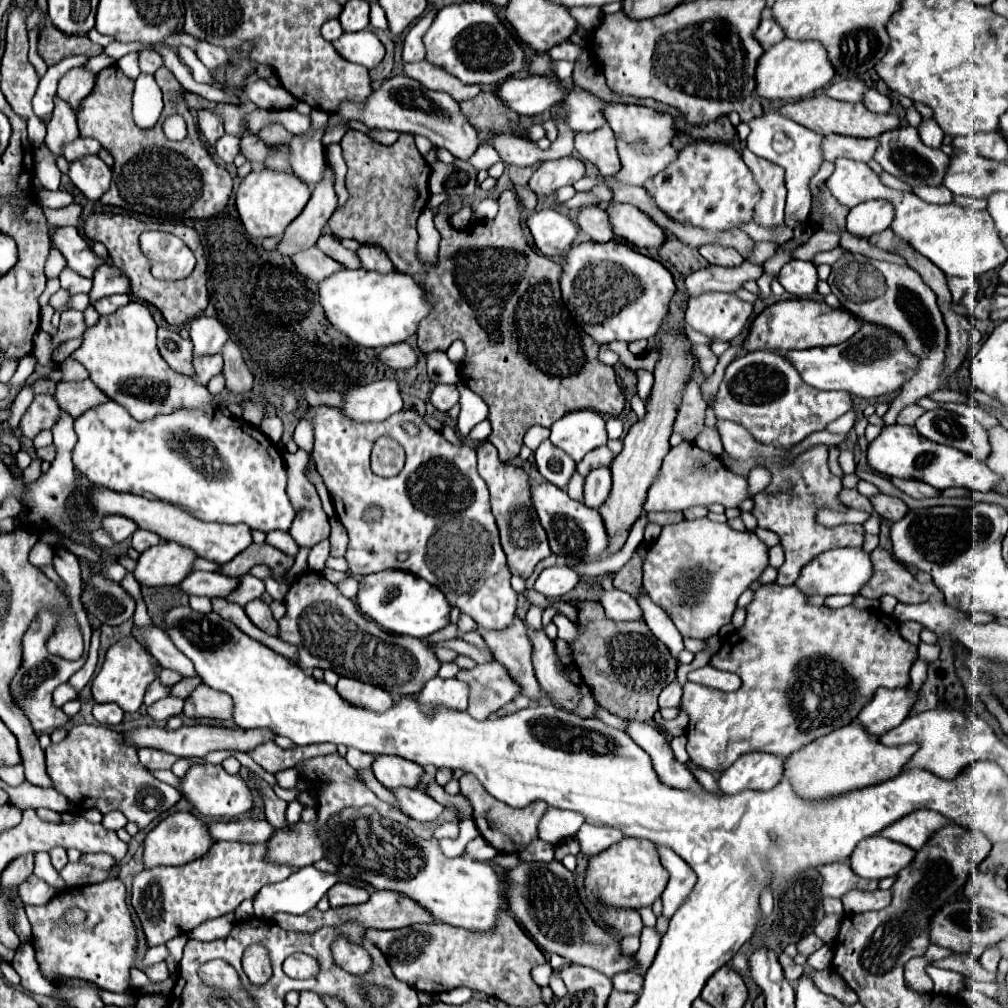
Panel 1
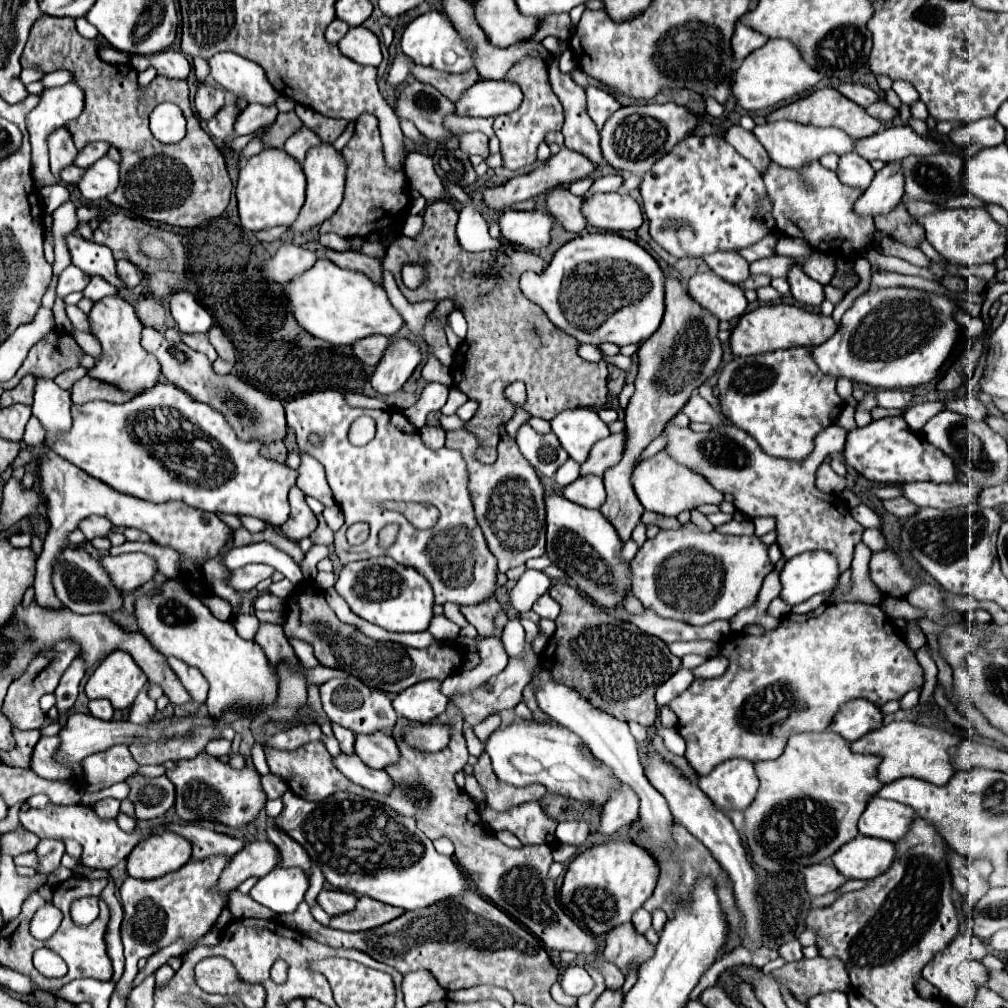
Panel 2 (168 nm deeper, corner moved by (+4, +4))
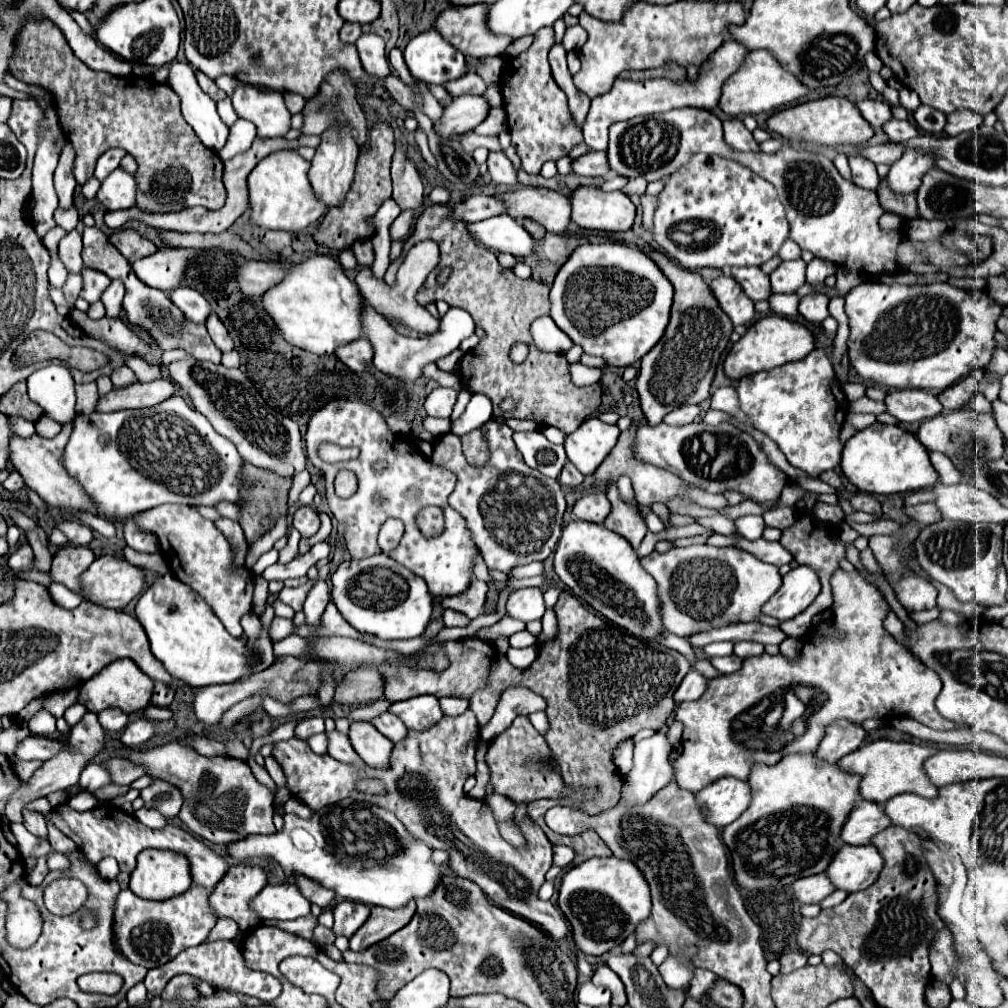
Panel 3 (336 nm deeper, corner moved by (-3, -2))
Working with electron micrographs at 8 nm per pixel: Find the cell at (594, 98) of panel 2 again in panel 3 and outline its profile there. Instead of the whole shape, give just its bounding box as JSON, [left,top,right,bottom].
[581,40,747,150]

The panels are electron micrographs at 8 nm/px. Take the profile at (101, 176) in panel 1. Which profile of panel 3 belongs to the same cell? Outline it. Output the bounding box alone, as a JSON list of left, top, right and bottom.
[97,168,137,212]

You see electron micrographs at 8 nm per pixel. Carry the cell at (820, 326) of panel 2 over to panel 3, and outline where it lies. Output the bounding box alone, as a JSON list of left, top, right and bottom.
[723,314,815,380]

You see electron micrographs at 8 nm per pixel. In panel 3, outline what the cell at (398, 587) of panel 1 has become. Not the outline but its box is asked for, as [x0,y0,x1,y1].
[331,554,431,640]

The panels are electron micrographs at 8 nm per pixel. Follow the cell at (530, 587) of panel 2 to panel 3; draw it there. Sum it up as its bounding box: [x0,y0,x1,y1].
[505,588,545,622]

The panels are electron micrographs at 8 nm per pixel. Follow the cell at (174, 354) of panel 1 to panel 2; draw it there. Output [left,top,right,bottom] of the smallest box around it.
[142,328,286,442]

